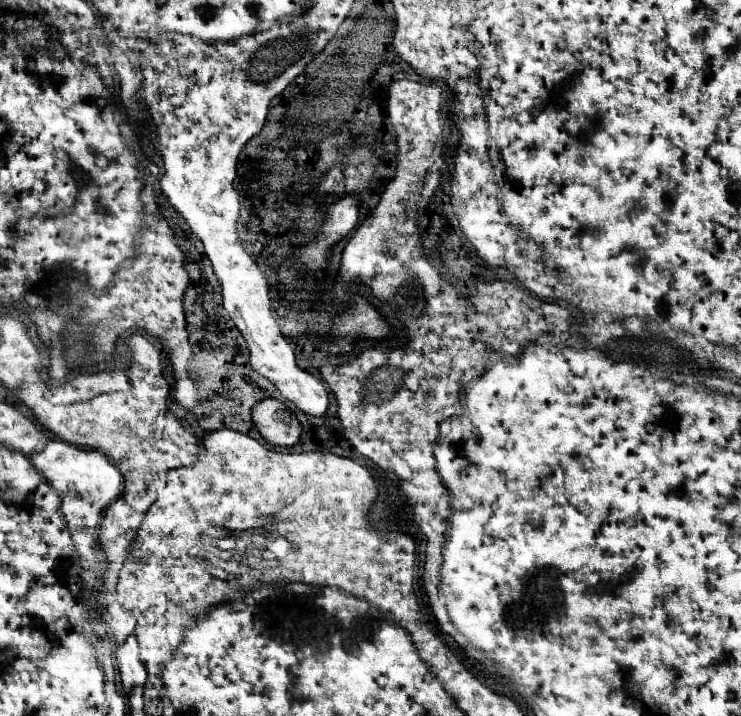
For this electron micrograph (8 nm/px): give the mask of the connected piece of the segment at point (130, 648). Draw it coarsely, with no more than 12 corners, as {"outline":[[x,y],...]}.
{"outline":[[133,635],[119,645],[119,667],[123,689],[129,693],[143,685],[147,671],[139,659]]}

